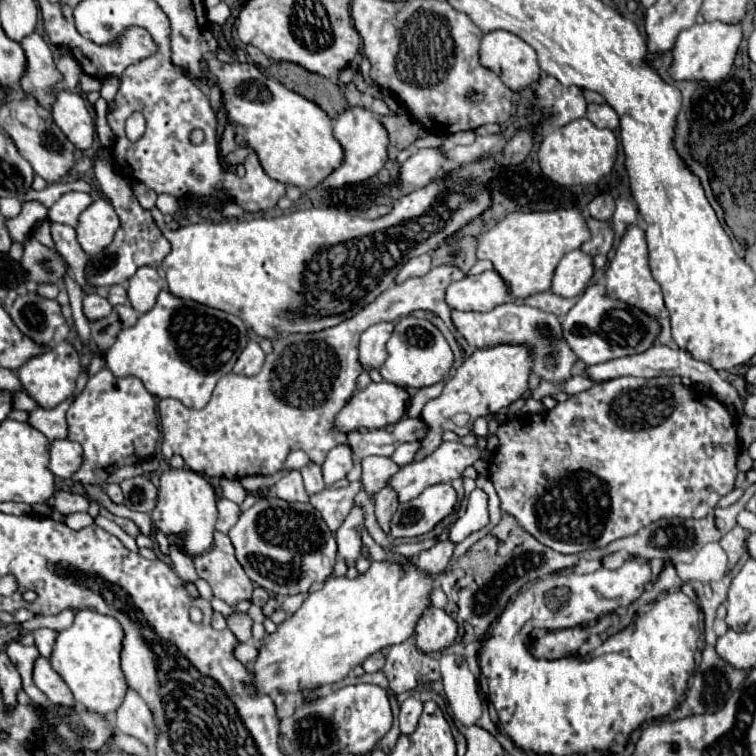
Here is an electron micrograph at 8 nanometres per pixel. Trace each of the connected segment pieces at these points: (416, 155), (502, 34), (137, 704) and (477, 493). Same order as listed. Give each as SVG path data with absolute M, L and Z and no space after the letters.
M417 149L399 167L397 183L401 185L401 189L407 189L407 191L425 187L427 183L431 183L437 177L443 161L445 157L441 149Z
M493 31L481 39L481 65L499 75L511 91L523 91L539 81L537 53L509 31Z
M127 689L125 701L119 705L119 709L115 713L115 729L125 735L137 737L151 751L155 749L157 735L155 735L155 723L153 723L151 711L149 711L147 703L133 689Z
M475 489L469 495L467 501L467 511L463 517L455 521L455 525L449 531L449 541L451 543L461 543L467 535L483 529L489 523L489 511L487 511L487 493L483 489Z

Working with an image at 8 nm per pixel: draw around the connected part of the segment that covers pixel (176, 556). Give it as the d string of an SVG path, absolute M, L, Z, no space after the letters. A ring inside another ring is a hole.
M171 545L169 557L171 557L171 561L173 561L175 573L177 573L185 583L195 583L195 581L197 581L197 571L195 571L193 559L191 559L189 555L185 555L179 547Z

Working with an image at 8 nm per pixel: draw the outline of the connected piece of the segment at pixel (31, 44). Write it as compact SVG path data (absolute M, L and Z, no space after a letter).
M31 33L29 37L25 37L21 47L27 55L27 73L21 79L21 89L27 97L33 97L39 105L45 105L45 109L51 111L55 103L53 85L63 79L63 75L55 67L51 47L39 33Z

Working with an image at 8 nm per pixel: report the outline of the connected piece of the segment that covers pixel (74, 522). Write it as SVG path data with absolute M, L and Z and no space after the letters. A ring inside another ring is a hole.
M73 513L73 515L67 515L67 517L65 517L65 523L67 523L67 527L71 527L71 529L83 529L83 527L91 525L93 519L91 519L87 513Z

